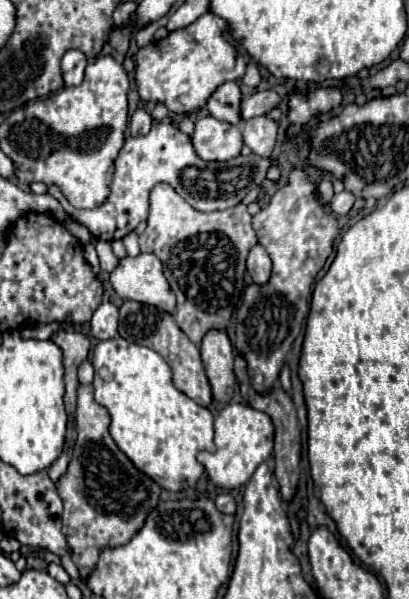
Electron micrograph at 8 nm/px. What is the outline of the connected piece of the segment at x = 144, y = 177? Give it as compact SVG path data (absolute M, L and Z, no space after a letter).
M161 122L161 124L155 124L147 136L135 136L125 140L125 146L121 148L115 162L111 194L103 206L95 210L77 210L67 202L59 186L49 186L49 194L61 202L65 212L75 222L87 226L97 240L113 242L113 240L121 240L139 222L147 220L149 192L157 182L169 182L175 188L175 192L183 196L195 210L213 212L213 210L225 210L239 204L249 190L253 190L265 180L265 174L271 166L275 166L275 160L261 158L257 154L237 156L225 162L205 162L197 156L191 144L191 138L187 134L183 134L173 124Z

